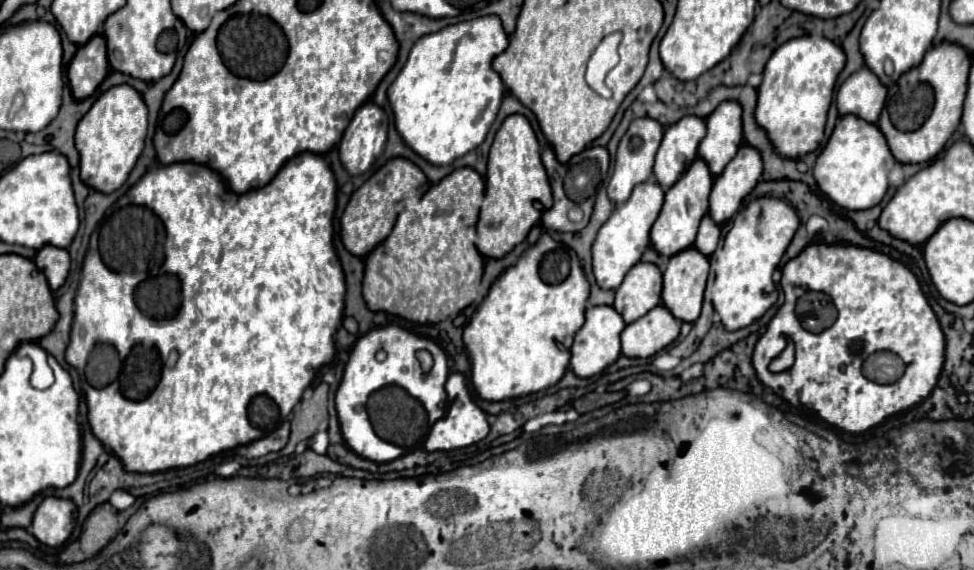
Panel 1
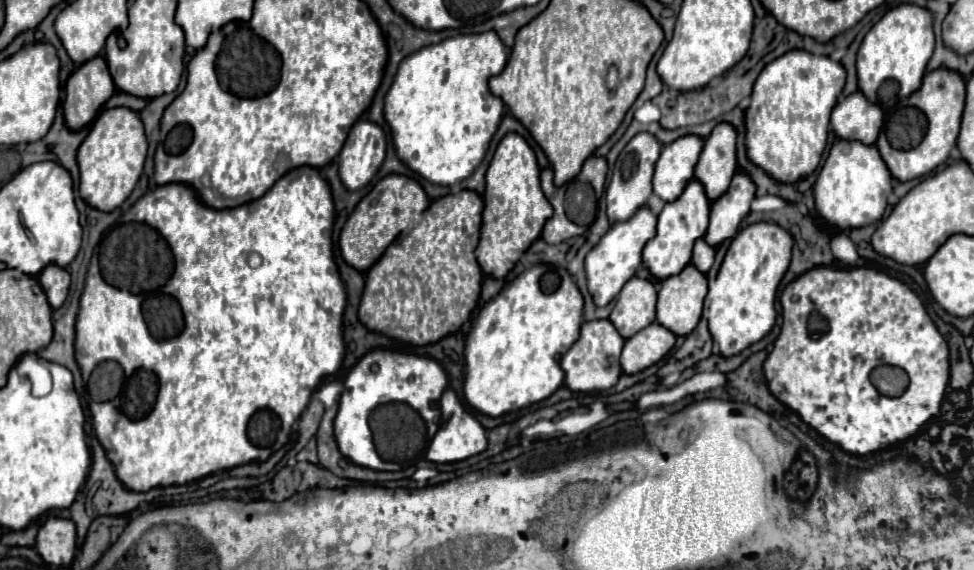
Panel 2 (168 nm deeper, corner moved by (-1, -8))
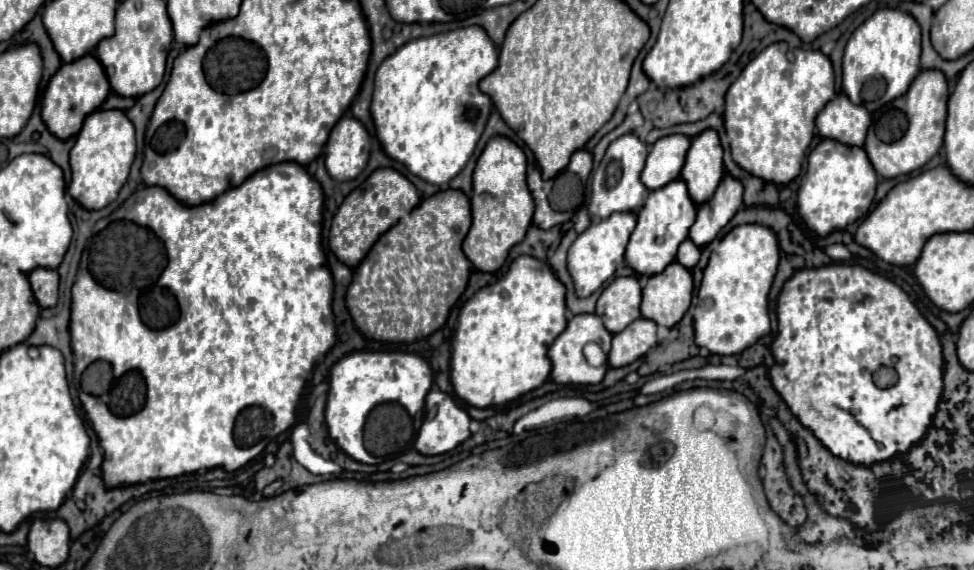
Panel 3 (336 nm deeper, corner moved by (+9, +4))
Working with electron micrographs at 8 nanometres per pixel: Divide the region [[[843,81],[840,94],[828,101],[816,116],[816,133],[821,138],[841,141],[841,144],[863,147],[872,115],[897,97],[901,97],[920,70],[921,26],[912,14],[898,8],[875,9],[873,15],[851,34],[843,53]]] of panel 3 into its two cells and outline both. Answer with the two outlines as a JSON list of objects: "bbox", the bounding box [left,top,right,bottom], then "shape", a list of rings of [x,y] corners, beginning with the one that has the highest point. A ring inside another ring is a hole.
[{"bbox":[842,8,921,114],"shape":[[[898,8],[875,9],[873,15],[851,34],[843,53],[842,90],[856,105],[862,105],[874,114],[897,97],[901,97],[920,70],[921,26],[912,14]]]},{"bbox":[816,93,872,147],"shape":[[[845,93],[835,94],[816,116],[816,133],[841,144],[863,147],[872,112],[852,103]]]}]

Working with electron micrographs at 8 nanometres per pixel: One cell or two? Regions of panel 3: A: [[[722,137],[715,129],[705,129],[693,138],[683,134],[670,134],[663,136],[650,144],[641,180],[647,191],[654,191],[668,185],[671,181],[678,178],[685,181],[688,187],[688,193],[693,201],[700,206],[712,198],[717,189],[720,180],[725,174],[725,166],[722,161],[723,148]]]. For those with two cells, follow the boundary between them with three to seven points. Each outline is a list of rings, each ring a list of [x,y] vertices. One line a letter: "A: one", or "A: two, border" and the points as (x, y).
A: two, border (691, 138), (679, 174), (680, 177)

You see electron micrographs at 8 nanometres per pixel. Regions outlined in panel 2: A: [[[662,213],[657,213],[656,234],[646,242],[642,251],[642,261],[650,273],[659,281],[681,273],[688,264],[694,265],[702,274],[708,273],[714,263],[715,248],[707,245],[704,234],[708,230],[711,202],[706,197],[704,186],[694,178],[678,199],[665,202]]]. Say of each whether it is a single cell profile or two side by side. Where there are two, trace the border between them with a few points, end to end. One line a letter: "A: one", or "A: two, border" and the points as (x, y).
A: two, border (702, 238), (698, 238), (693, 243), (690, 257), (691, 263)

